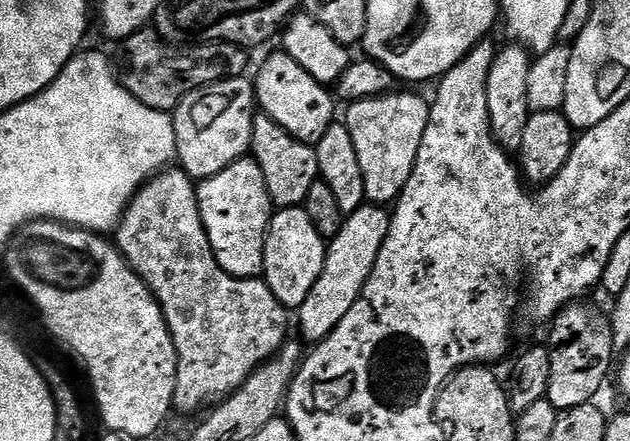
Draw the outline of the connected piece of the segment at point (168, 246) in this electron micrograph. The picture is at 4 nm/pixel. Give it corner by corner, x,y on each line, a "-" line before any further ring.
166,168
162,170
160,174
153,175
153,177
137,191
137,195
130,200
128,208
125,209
125,214
121,218
121,223
117,225
115,231
115,245
117,249
121,251
121,254
125,257
125,261
129,263
133,271
145,281
147,288
161,306
161,311
165,317
165,323
169,329
170,336
173,338
175,352
177,353
177,383
175,384
173,405
178,411
180,409
197,410
200,406
209,408
228,398
233,391
238,390
241,385
249,379
254,370
258,370
258,368
269,361
273,355
278,354
281,350
281,345
290,337
290,311
275,297
271,292
271,288
264,280
261,278
236,278
228,274
223,268
219,268
219,264
213,255
211,244
207,240
207,232
203,228
203,220
199,212
199,200
197,199
197,182
190,178
184,170
180,168

